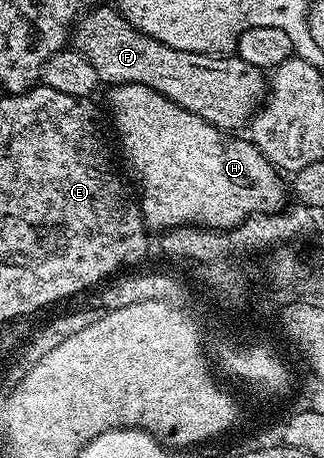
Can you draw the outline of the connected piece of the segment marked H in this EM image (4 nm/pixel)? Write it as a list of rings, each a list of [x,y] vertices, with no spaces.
[[[116,83],[108,91],[111,92],[107,95],[107,103],[115,118],[123,159],[131,166],[132,177],[139,182],[137,202],[148,232],[162,233],[174,227],[201,227],[227,233],[230,227],[242,228],[256,217],[271,217],[278,212],[275,210],[283,203],[284,176],[256,149],[250,138],[235,139],[239,137],[219,131],[197,113],[181,109],[181,105],[145,85]]]

